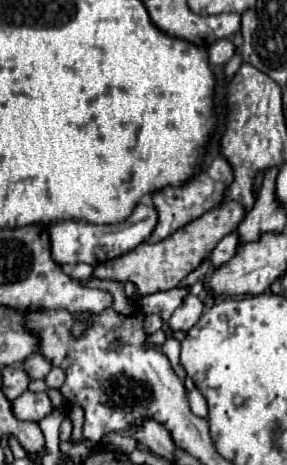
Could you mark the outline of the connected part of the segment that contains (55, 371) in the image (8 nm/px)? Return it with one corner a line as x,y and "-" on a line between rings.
52,367
52,371
44,377
44,383
48,385
48,389
60,389
62,383
64,383
64,371
58,369
58,367

